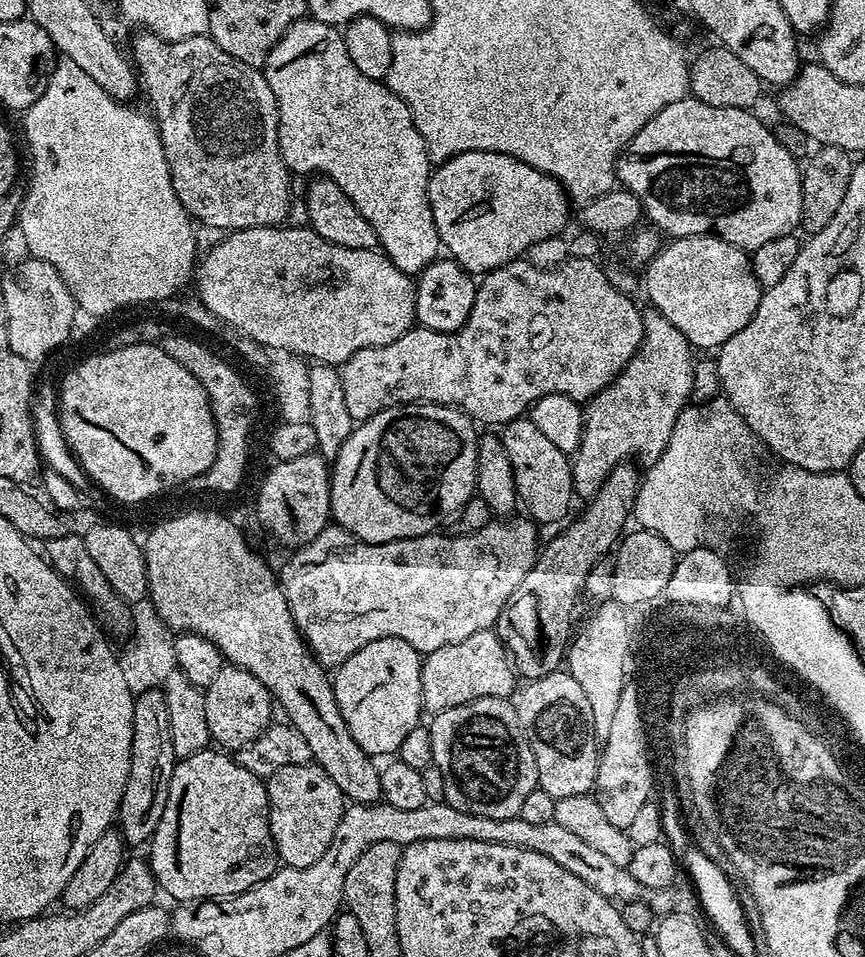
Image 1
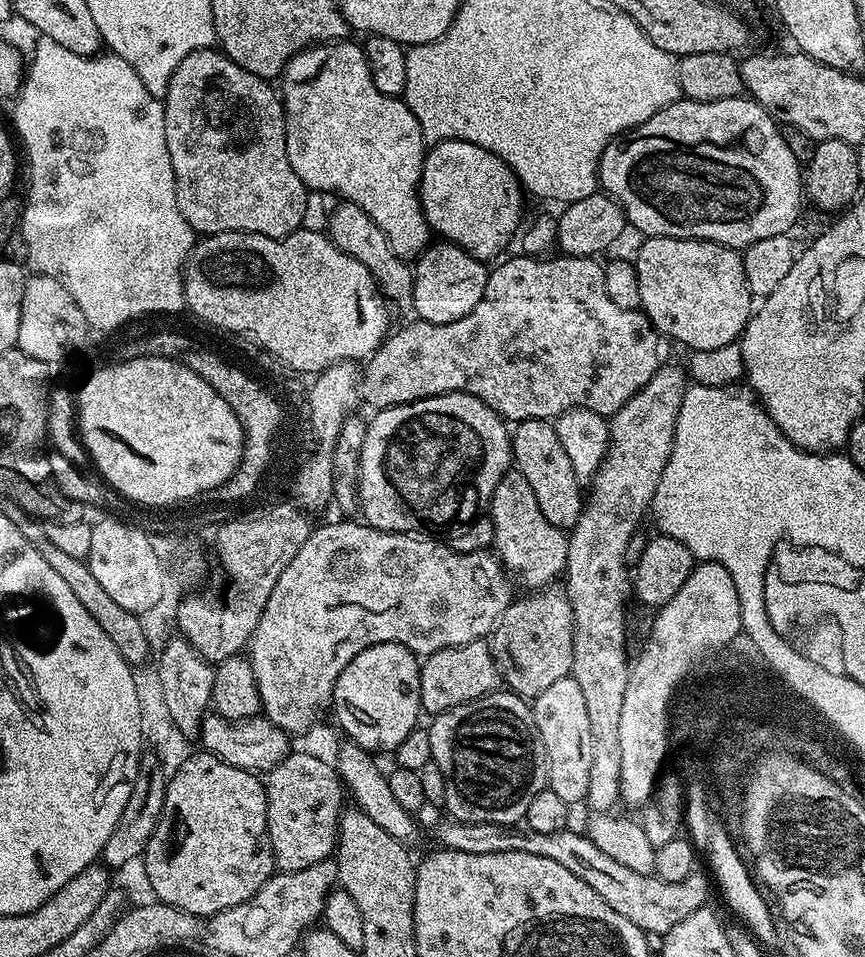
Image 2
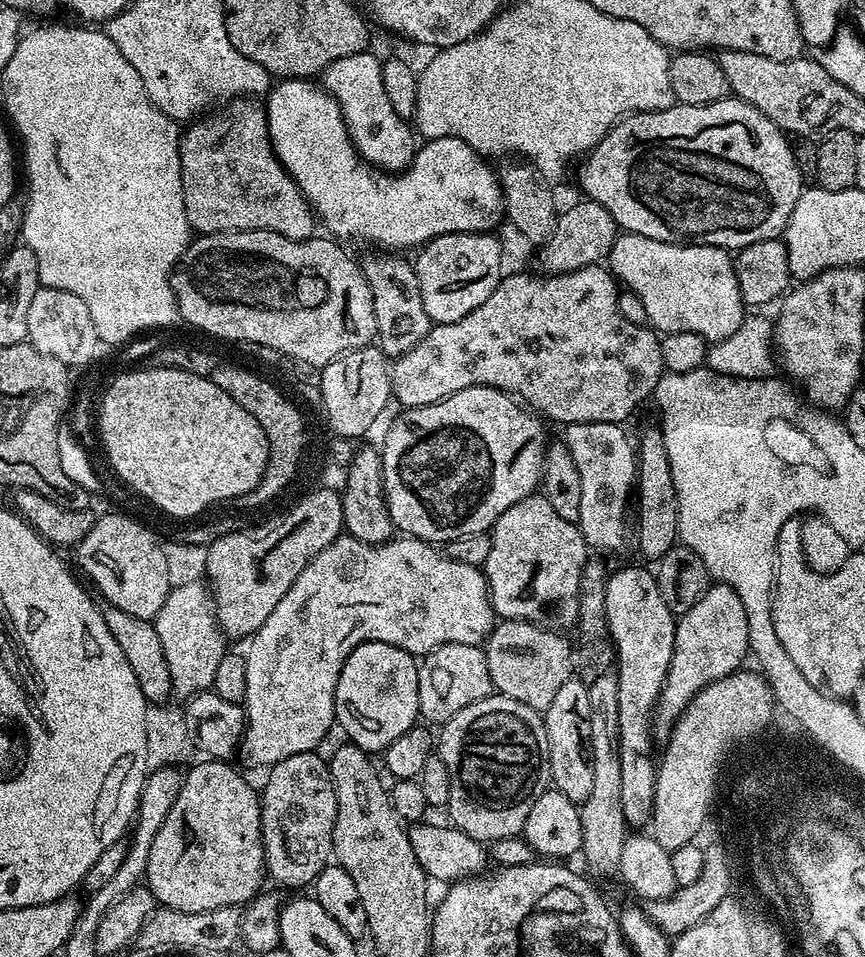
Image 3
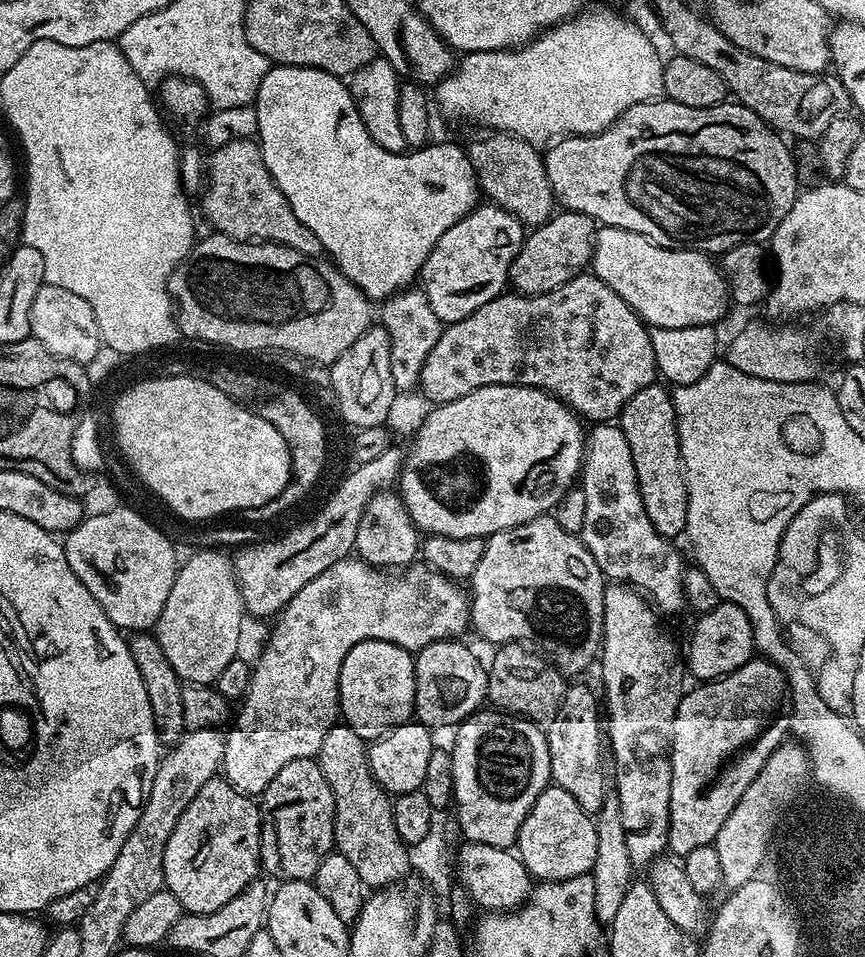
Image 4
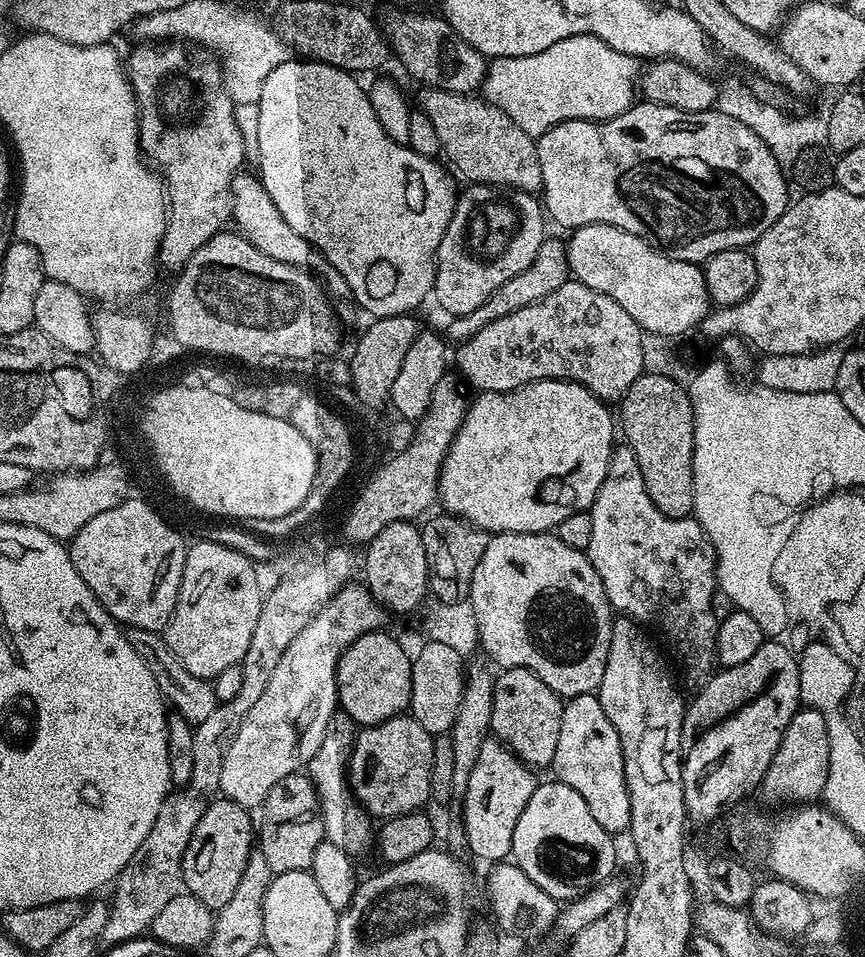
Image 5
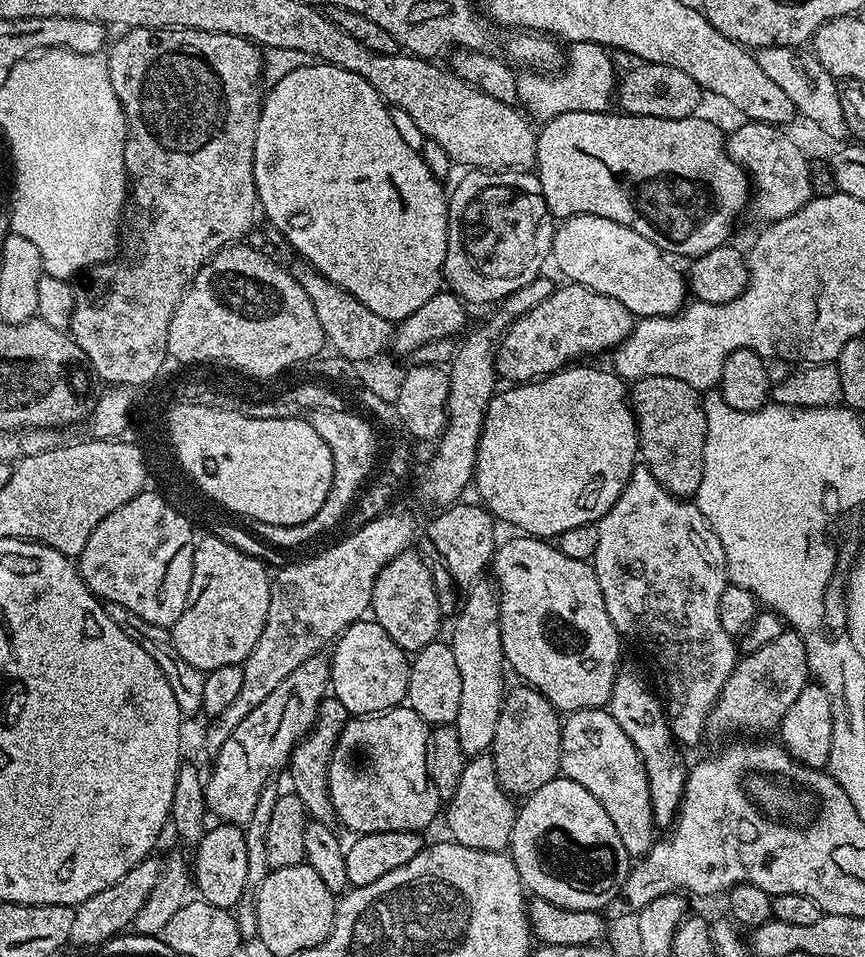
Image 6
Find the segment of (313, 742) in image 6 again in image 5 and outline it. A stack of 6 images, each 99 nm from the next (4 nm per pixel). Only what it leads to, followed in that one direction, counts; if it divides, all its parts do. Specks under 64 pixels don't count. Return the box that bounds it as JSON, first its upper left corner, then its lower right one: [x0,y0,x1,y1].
[306,710,374,858]

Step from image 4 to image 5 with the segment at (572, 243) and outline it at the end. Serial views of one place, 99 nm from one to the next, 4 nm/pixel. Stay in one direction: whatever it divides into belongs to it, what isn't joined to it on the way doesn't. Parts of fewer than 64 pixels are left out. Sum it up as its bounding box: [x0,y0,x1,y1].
[446,239,570,342]

